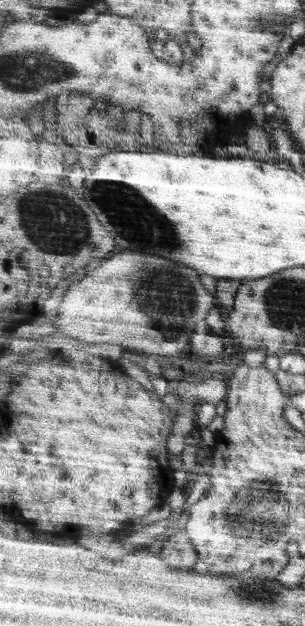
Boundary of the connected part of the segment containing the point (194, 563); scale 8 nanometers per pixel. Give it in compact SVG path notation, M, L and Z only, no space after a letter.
M182 526L165 542L161 555L174 568L197 569L203 567L197 547L189 532Z

